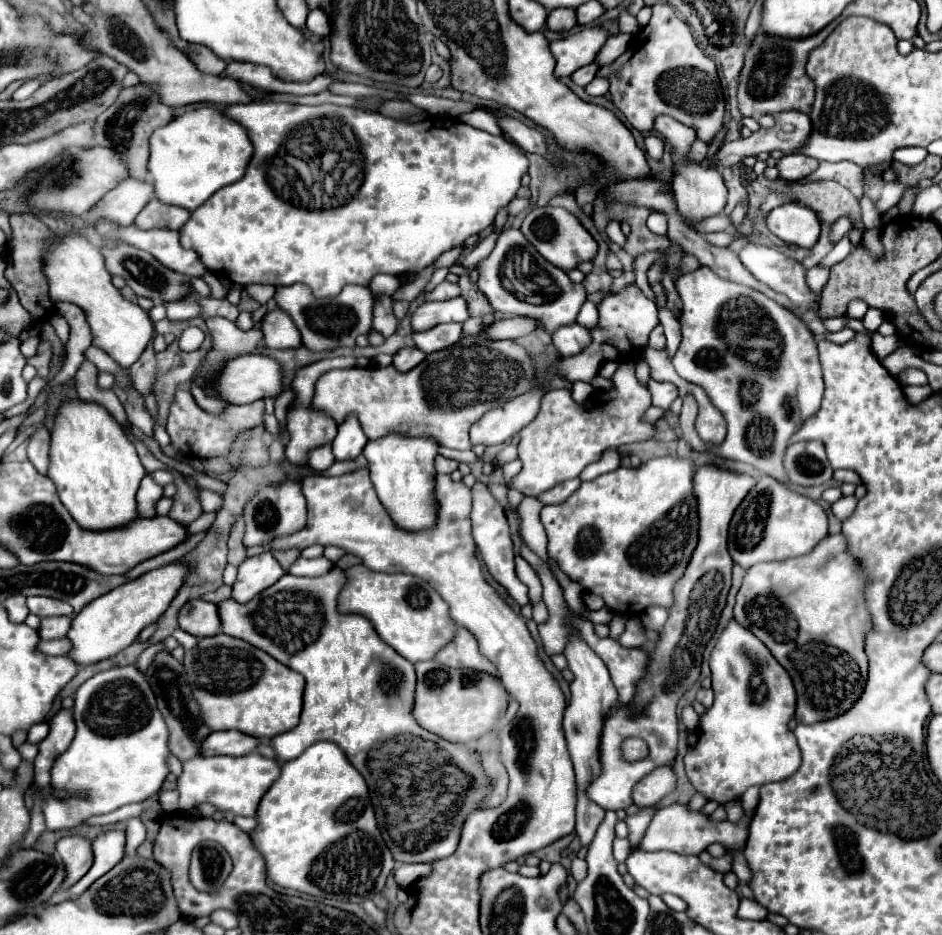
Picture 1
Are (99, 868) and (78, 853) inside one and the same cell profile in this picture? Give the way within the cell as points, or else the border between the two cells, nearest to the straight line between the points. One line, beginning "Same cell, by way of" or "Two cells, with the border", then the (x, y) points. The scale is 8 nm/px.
Two cells, with the border (59, 890), (67, 890), (70, 886), (76, 884), (92, 866), (91, 841)

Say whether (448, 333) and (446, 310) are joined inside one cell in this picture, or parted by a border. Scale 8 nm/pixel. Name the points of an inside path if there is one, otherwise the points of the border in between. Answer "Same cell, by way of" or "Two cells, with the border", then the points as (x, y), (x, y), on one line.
Two cells, with the border (415, 333), (423, 332), (424, 330), (429, 330), (430, 328), (434, 328), (434, 326), (438, 326), (438, 324), (463, 324)

